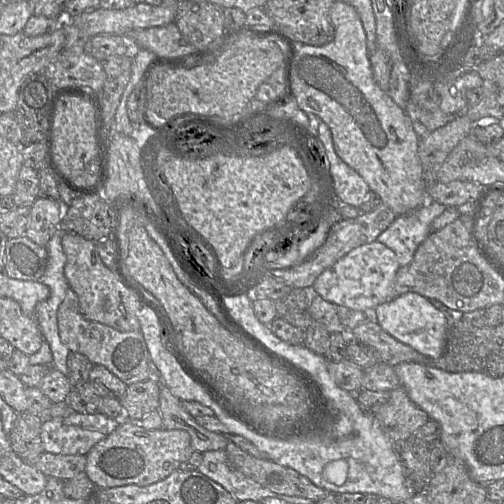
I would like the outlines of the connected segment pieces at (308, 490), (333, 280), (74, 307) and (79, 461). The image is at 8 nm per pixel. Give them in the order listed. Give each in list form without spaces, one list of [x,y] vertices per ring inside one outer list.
[[[229,441],[224,449],[232,468],[272,492],[318,502],[329,493],[292,468],[268,459],[257,459]]]
[[[373,241],[354,248],[324,270],[311,287],[311,295],[316,294],[328,302],[364,312],[396,298],[392,297],[392,287],[399,267],[394,252]]]
[[[69,287],[57,312],[61,342],[70,350],[86,356],[93,365],[102,365],[126,385],[142,382],[150,377],[151,357],[141,331],[121,332],[114,328],[90,321],[80,312],[79,300]]]
[[[44,452],[33,465],[47,477],[56,477],[63,481],[73,479],[85,471],[85,455],[60,455]]]

